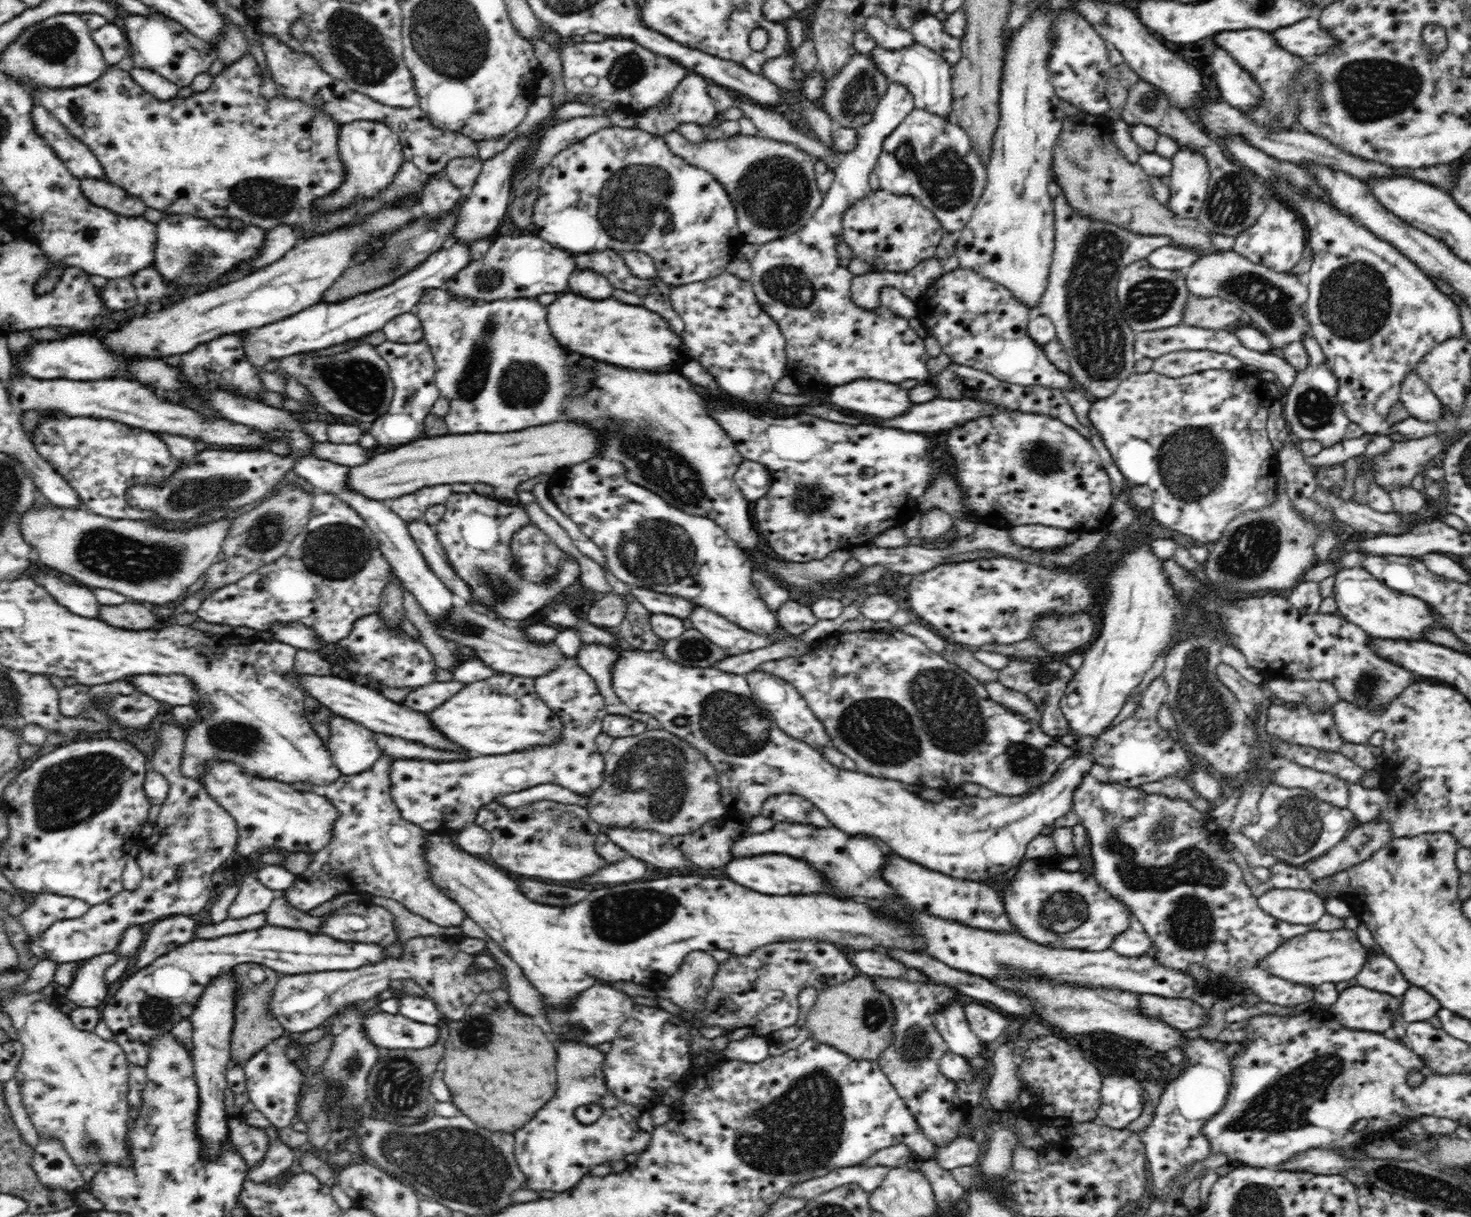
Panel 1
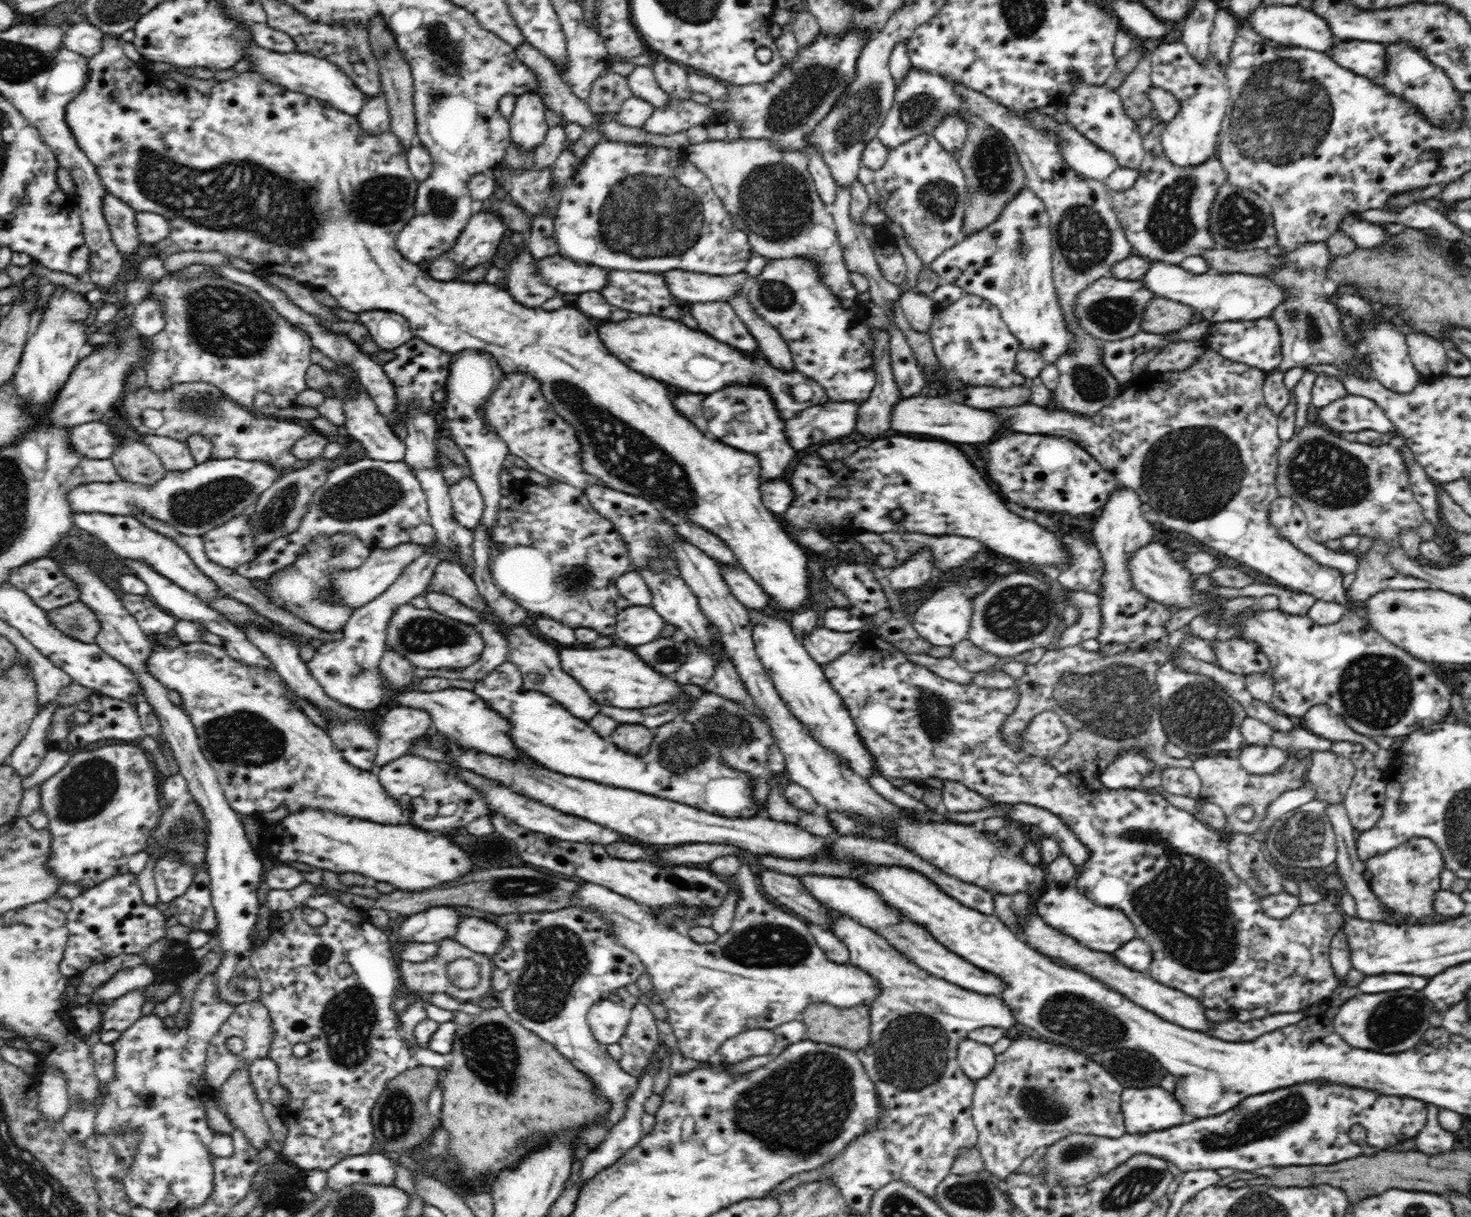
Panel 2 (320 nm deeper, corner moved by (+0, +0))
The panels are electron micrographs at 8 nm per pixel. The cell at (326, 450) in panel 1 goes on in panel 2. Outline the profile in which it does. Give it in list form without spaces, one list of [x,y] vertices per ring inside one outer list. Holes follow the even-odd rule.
[[[234,458],[209,459],[183,473],[168,471],[166,478],[152,488],[137,486],[127,481],[114,484],[94,482],[76,486],[65,496],[74,514],[98,512],[128,516],[132,514],[132,506],[135,506],[137,510],[143,510],[156,520],[167,522],[182,534],[202,536],[230,518],[242,514],[242,510],[254,504],[282,474],[282,471],[276,471],[262,462],[245,462]]]

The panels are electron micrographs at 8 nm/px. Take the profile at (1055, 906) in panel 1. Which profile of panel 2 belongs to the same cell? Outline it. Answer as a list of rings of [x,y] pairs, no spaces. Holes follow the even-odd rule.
[[[1073,884],[1049,885],[1044,894],[1037,899],[1038,902],[1032,905],[1034,914],[1040,916],[1052,929],[1096,952],[1111,954],[1137,938],[1135,927],[1124,912],[1111,907],[1097,906],[1082,895]]]

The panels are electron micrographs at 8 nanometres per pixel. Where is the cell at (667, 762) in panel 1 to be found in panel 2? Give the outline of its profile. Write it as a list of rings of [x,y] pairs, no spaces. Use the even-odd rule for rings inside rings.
[[[619,723],[607,739],[630,754],[642,756],[646,754],[646,746],[652,742],[652,732],[641,724]]]

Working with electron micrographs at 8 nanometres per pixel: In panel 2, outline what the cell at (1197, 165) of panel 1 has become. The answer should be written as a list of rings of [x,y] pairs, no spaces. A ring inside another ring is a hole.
[[[1181,40],[1158,45],[1150,54],[1150,62],[1153,86],[1172,93],[1180,101],[1180,110],[1166,122],[1161,135],[1169,161],[1176,166],[1190,166],[1215,158],[1221,124],[1231,100],[1225,68],[1213,54],[1208,54],[1206,62],[1196,60]]]

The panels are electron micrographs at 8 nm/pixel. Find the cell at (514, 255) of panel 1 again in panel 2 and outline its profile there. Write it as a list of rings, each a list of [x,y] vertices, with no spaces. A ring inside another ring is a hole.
[[[560,254],[536,261],[537,271],[546,284],[562,294],[600,292],[608,284],[608,272],[596,265],[584,266]]]

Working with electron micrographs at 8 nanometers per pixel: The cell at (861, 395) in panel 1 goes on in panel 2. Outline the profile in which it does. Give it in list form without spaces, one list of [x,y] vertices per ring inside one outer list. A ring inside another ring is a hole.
[[[945,394],[936,398],[924,398],[918,395],[914,398],[902,398],[902,402],[898,402],[898,406],[892,411],[891,430],[896,434],[898,432],[928,434],[958,444],[988,444],[992,438],[996,438],[996,434],[1000,434],[1002,428],[1000,428],[1000,418],[994,412],[958,404],[946,398]]]

